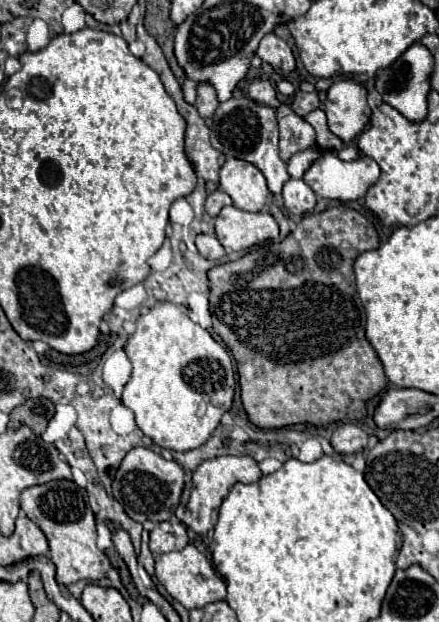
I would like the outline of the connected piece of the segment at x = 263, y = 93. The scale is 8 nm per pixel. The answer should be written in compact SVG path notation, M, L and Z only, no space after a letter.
M254 79L250 83L248 93L256 103L264 103L264 105L270 105L270 107L280 107L280 103L282 103L280 97L276 97L276 89L266 79Z

